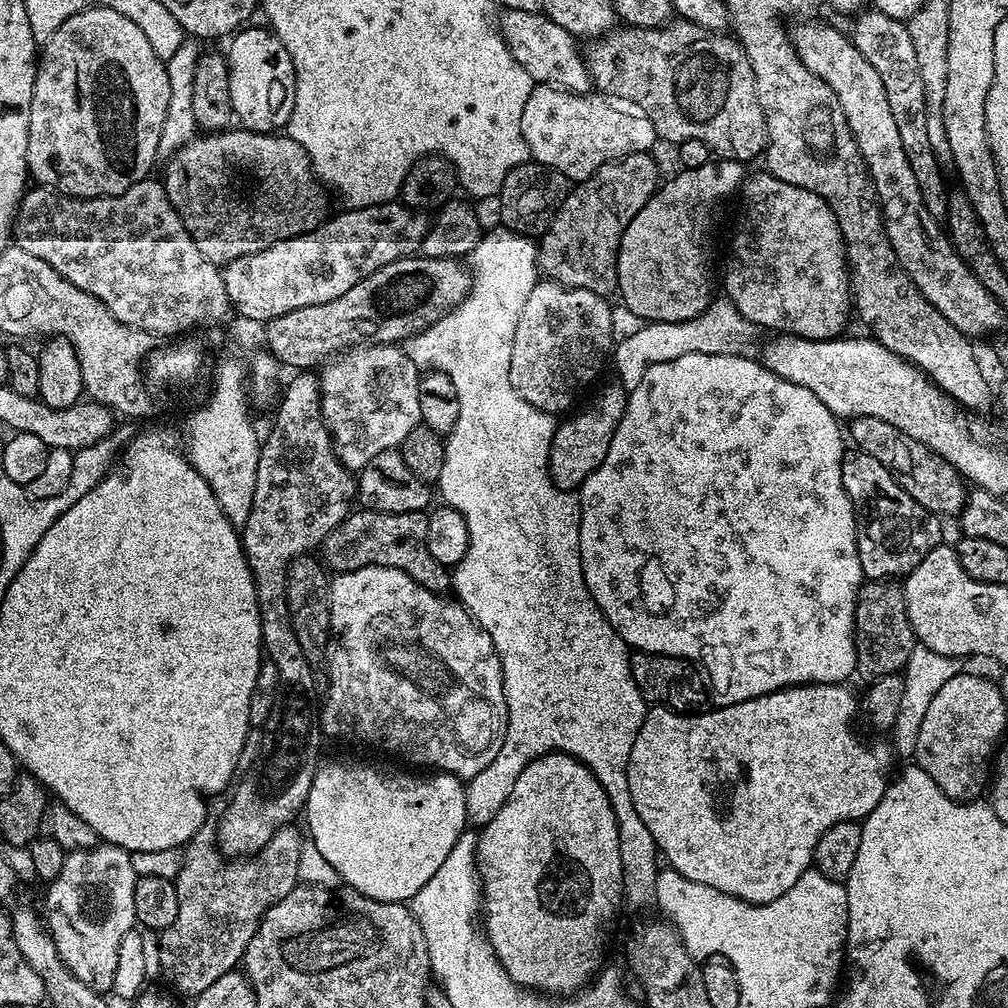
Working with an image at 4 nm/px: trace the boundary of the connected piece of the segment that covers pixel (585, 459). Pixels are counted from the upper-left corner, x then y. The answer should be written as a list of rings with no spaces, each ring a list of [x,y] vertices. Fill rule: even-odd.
[[[615,387],[602,389],[593,400],[586,401],[580,409],[577,407],[563,417],[564,421],[561,419],[557,423],[556,433],[550,442],[548,473],[554,486],[564,492],[579,489],[584,480],[598,470],[602,458],[606,458],[606,450],[610,450],[610,438],[614,438],[614,430],[618,430],[618,422],[622,422],[622,414],[628,405],[625,389]]]

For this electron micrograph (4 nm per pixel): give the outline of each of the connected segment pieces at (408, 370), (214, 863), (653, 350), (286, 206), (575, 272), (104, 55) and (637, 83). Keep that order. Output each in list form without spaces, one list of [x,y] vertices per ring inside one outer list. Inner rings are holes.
[[[362,344],[332,357],[319,369],[320,405],[322,418],[332,436],[336,457],[349,470],[359,470],[370,462],[370,458],[383,452],[399,449],[400,443],[422,423],[418,410],[418,382],[422,372],[404,352],[394,344]]]
[[[205,822],[196,831],[194,838],[188,840],[182,849],[180,872],[174,879],[178,894],[178,916],[174,924],[158,936],[160,968],[164,971],[165,978],[178,991],[185,992],[188,998],[194,998],[199,992],[206,990],[206,986],[218,982],[222,974],[233,971],[243,961],[246,946],[256,933],[257,923],[264,917],[268,907],[286,898],[286,894],[298,887],[298,866],[304,843],[296,826],[289,826],[279,828],[274,838],[270,838],[270,842],[266,842],[266,846],[262,846],[262,850],[255,856],[225,858],[216,844],[216,826],[212,822]]]
[[[726,298],[713,299],[708,309],[686,322],[646,322],[638,334],[619,341],[614,348],[619,383],[631,390],[638,386],[650,364],[670,362],[682,354],[736,354],[754,333],[754,326]]]
[[[239,126],[215,134],[200,134],[182,146],[182,150],[167,157],[165,164],[168,165],[164,168],[162,183],[166,198],[170,198],[170,206],[174,206],[198,250],[217,266],[234,262],[234,258],[246,258],[246,254],[258,254],[258,250],[266,250],[266,246],[274,246],[274,242],[286,242],[286,238],[298,238],[312,232],[329,215],[325,189],[312,171],[306,150],[286,134],[251,132]],[[239,168],[256,179],[256,193],[249,204],[235,204],[224,193]]]
[[[632,152],[602,166],[589,180],[579,181],[569,191],[551,226],[538,240],[536,266],[547,279],[567,288],[590,290],[605,298],[617,291],[616,263],[622,234],[658,187],[652,158],[647,152]]]
[[[87,8],[62,22],[58,30],[49,40],[43,41],[38,52],[38,63],[36,65],[36,77],[34,78],[34,94],[30,98],[30,134],[26,146],[26,162],[28,163],[29,177],[37,185],[43,186],[53,192],[65,196],[74,196],[86,200],[96,200],[99,196],[121,196],[130,186],[137,184],[139,180],[149,179],[152,163],[158,160],[156,151],[162,134],[162,122],[168,117],[170,106],[170,78],[168,77],[168,65],[158,54],[154,54],[154,46],[150,46],[146,34],[130,22],[118,10],[109,8]]]
[[[676,18],[660,28],[617,26],[607,36],[593,39],[589,44],[592,45],[584,52],[584,62],[588,65],[592,88],[599,95],[623,102],[639,115],[650,118],[661,141],[688,144],[693,140],[717,152],[717,157],[741,162],[749,162],[755,156],[757,159],[763,153],[768,131],[758,102],[754,70],[744,47],[731,35],[711,32],[689,20]]]

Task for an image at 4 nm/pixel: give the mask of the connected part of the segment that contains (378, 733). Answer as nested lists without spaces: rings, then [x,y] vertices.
[[[362,566],[362,570],[350,570],[333,575],[328,589],[328,601],[330,602],[330,647],[326,661],[326,673],[328,672],[328,701],[323,701],[318,712],[318,723],[323,735],[337,736],[340,740],[361,740],[372,748],[381,748],[400,760],[405,760],[405,765],[421,764],[421,769],[448,772],[462,781],[469,781],[474,774],[486,770],[494,758],[498,758],[498,750],[502,750],[502,742],[506,738],[506,726],[508,725],[508,711],[506,710],[506,694],[502,682],[502,666],[498,662],[498,654],[490,642],[490,638],[478,626],[475,618],[465,610],[463,604],[455,598],[426,590],[410,574],[402,570],[394,570],[390,566]]]

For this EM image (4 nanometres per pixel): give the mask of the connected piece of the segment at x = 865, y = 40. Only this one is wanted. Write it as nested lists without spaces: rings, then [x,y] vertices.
[[[875,10],[861,11],[853,20],[856,21],[852,24],[850,39],[858,54],[862,54],[862,58],[866,58],[866,62],[878,70],[878,78],[882,78],[882,87],[886,90],[894,123],[898,125],[902,150],[906,150],[906,158],[910,158],[910,170],[914,170],[914,178],[922,190],[926,210],[930,210],[934,217],[947,217],[949,189],[944,188],[946,172],[941,168],[934,149],[930,147],[930,137],[926,131],[926,94],[922,90],[922,77],[918,71],[918,62],[914,59],[914,42],[910,42],[907,23]]]

